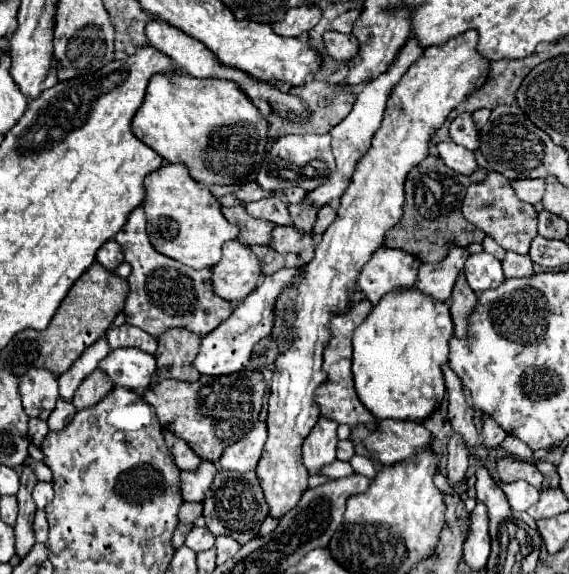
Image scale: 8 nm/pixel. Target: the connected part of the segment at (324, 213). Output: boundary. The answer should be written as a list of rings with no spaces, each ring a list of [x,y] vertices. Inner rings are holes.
[[[323,205],[323,207],[319,209],[319,213],[317,213],[317,221],[315,221],[313,233],[315,233],[315,235],[325,233],[325,229],[333,223],[333,217],[335,217],[335,209],[333,209],[331,205]]]

